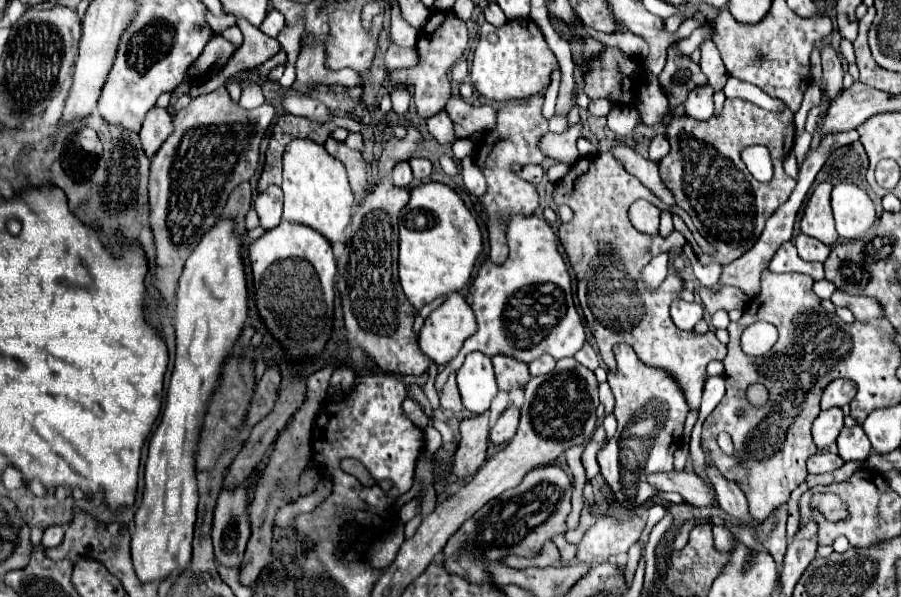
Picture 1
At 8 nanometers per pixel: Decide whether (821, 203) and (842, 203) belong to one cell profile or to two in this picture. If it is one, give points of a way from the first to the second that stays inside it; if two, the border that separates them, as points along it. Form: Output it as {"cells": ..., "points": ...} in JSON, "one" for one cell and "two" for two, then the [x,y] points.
{"cells":"two","points":[[834,186],[831,195],[831,203],[832,214],[834,215],[835,220],[835,229],[837,230],[838,237]]}

